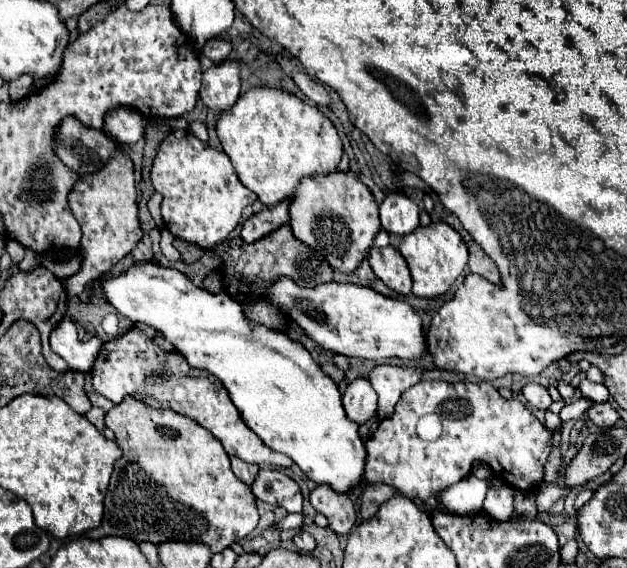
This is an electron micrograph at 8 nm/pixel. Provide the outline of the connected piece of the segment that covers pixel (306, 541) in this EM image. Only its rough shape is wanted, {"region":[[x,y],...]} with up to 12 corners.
{"region":[[301,530],[293,542],[302,552],[313,552],[315,540]]}

